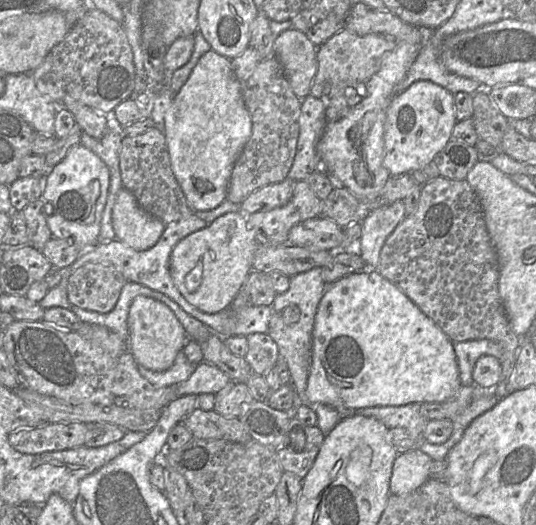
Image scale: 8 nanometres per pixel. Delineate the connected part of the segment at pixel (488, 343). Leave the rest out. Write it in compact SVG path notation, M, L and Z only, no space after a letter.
M475 339L453 342L460 381L463 386L474 384L472 372L479 357L490 355L500 360L502 349L500 345L489 339Z

